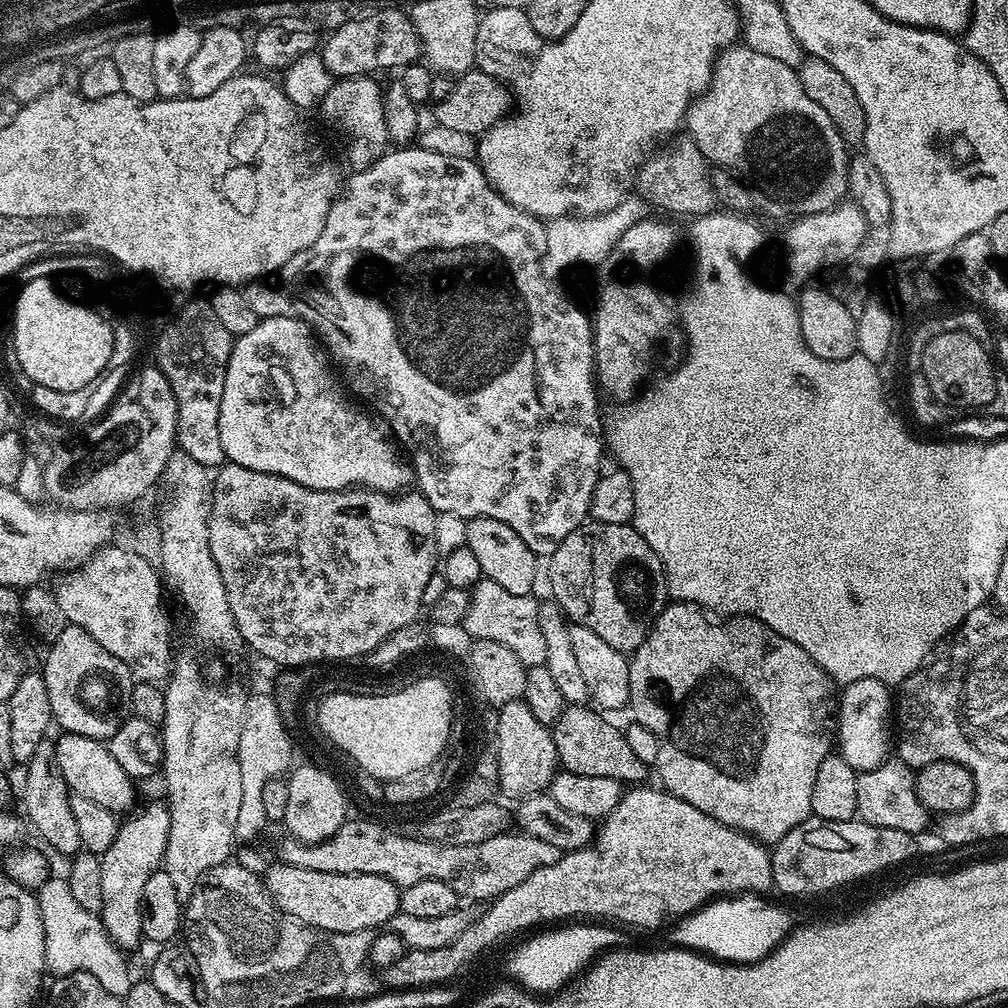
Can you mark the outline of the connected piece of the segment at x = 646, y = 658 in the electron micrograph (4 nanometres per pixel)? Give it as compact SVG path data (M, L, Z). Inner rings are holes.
M678 600L665 604L652 624L652 629L646 634L642 646L631 653L628 669L630 694L627 707L632 708L636 722L657 736L658 756L654 768L655 771L660 771L659 783L673 796L682 798L682 802L690 802L690 806L702 810L702 814L722 822L728 828L745 832L747 836L768 846L775 846L782 838L786 838L786 834L790 834L790 830L794 830L794 826L812 815L810 794L814 794L814 777L818 774L818 766L822 766L822 758L833 751L838 736L838 686L829 678L828 671L818 666L818 662L814 662L814 658L810 658L810 654L798 646L798 642L782 638L782 634L770 630L770 626L753 616L713 618L699 604L687 604L685 600Z

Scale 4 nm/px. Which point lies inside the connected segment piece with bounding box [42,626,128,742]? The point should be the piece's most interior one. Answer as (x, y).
(73, 653)

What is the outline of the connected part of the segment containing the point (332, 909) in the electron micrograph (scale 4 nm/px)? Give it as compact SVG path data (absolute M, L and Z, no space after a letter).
M273 862L262 879L268 896L280 911L322 931L363 934L371 928L380 930L391 925L400 911L401 889L378 874L322 874L318 870L302 870L302 866Z

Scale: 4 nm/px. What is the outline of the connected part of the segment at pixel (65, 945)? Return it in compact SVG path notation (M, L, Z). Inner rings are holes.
M53 875L35 893L35 898L40 904L44 923L45 969L53 977L69 976L75 972L94 974L94 978L98 978L98 982L102 982L110 994L124 997L133 986L127 969L129 957L110 939L99 915L86 910L74 898L67 879L63 875Z

